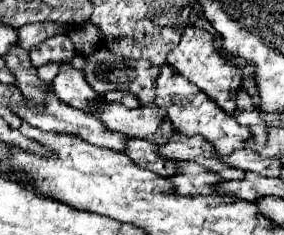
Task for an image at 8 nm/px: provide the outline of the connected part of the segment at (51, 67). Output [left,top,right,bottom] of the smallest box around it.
[38,62,60,84]

